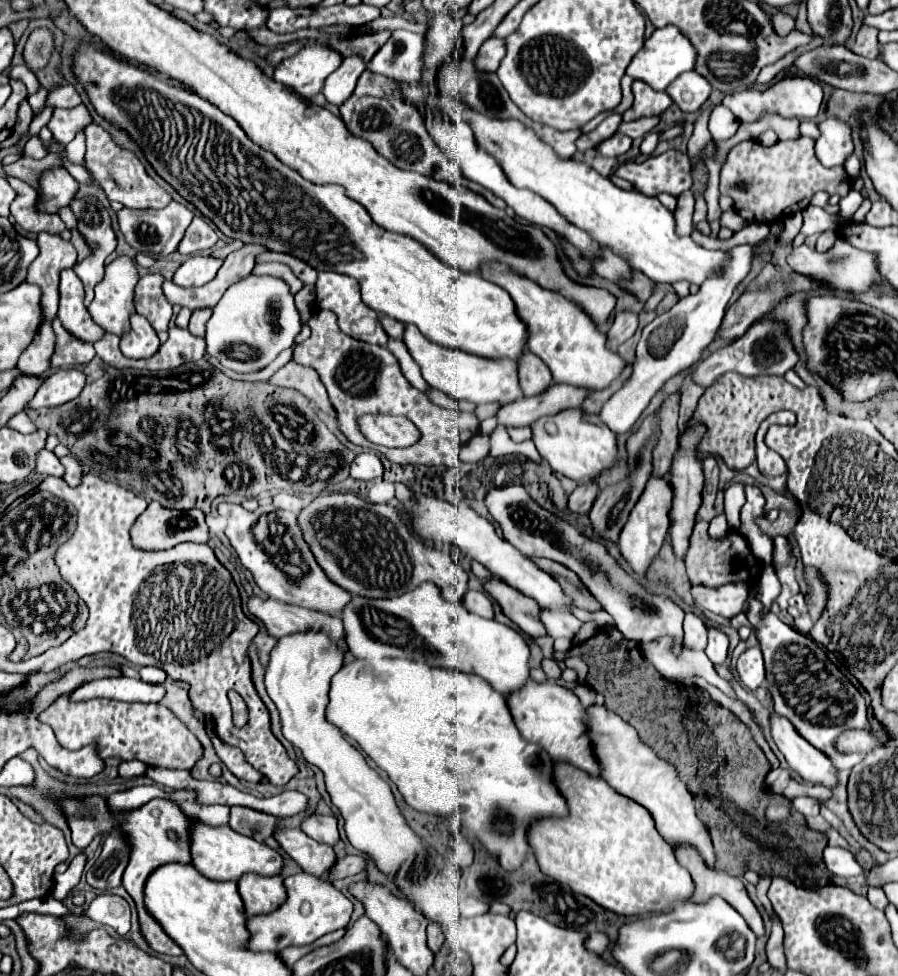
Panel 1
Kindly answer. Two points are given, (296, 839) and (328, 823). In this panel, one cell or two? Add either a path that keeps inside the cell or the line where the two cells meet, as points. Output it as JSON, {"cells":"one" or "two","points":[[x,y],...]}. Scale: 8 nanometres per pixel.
{"cells":"two","points":[[300,828],[308,836],[310,836],[310,838],[313,838],[314,840],[321,842],[322,844],[328,844],[328,846],[333,847]]}

